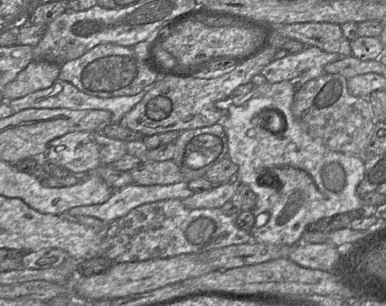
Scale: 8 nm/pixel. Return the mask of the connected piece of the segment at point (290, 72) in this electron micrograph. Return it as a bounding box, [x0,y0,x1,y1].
[261,47,340,85]

